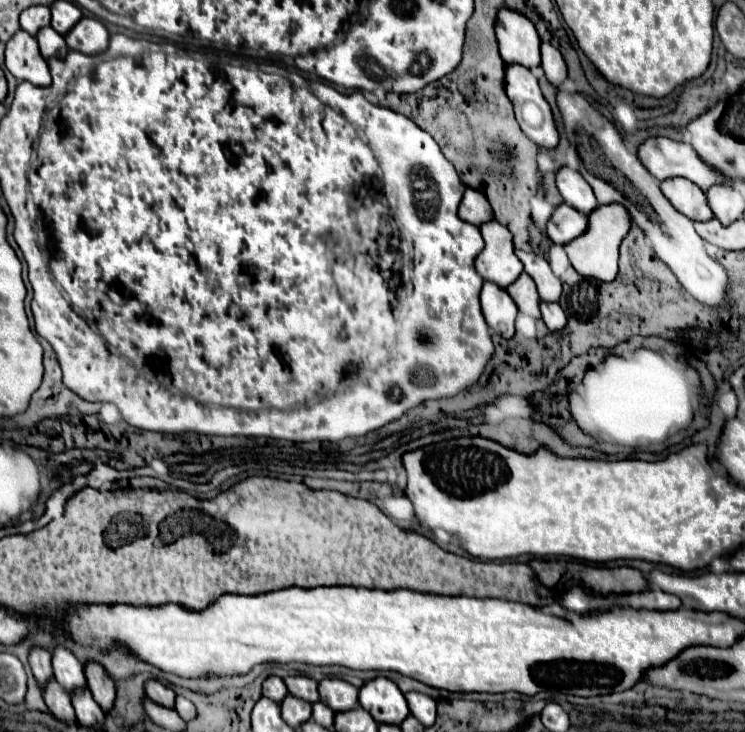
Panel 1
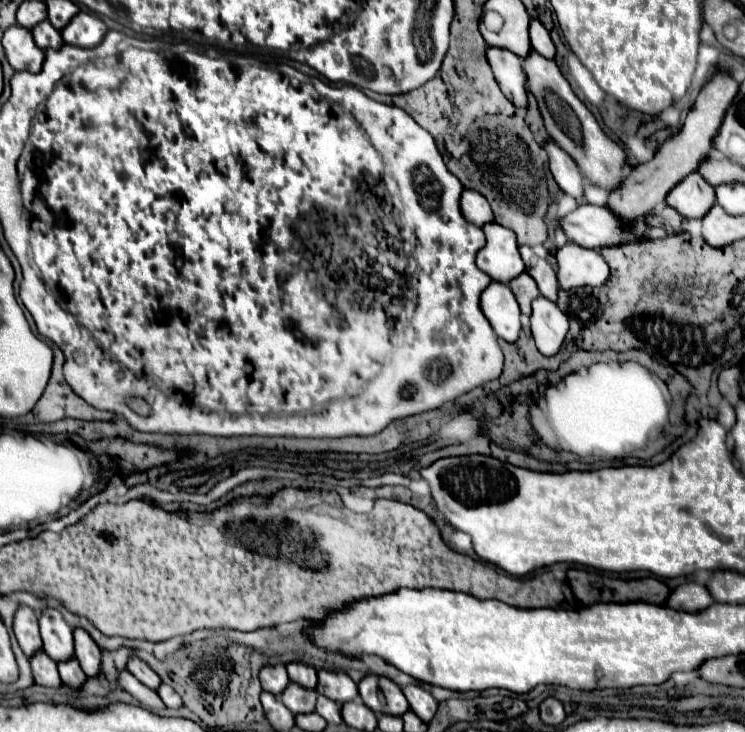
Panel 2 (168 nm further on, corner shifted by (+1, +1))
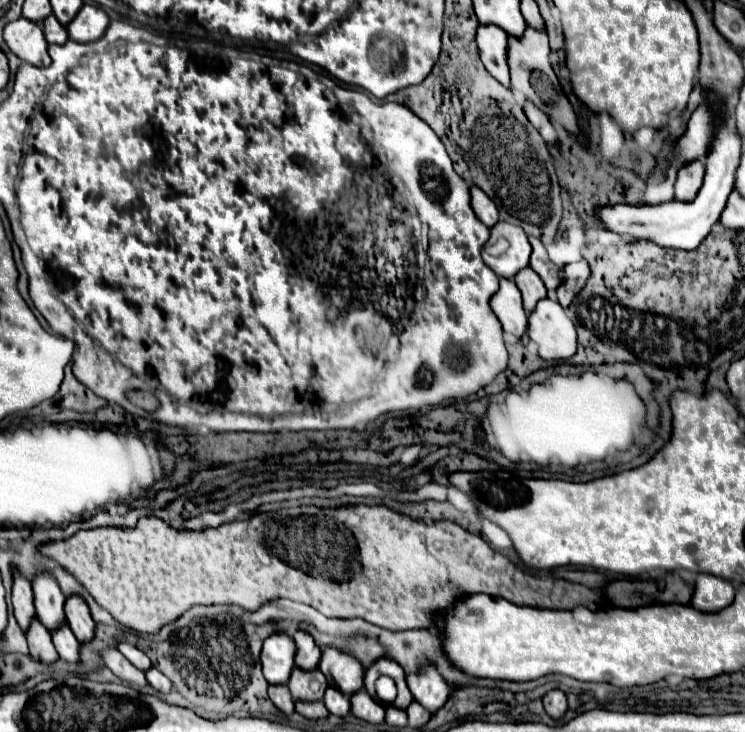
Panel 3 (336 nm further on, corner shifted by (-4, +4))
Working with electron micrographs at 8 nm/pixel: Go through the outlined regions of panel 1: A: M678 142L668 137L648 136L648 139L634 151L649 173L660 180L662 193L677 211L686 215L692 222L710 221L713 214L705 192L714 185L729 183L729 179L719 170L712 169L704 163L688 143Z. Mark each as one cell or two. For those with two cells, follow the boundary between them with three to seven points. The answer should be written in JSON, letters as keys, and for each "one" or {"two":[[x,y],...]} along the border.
{"A":{"two":[[660,181],[674,176],[683,176],[694,182],[704,192]]}}

